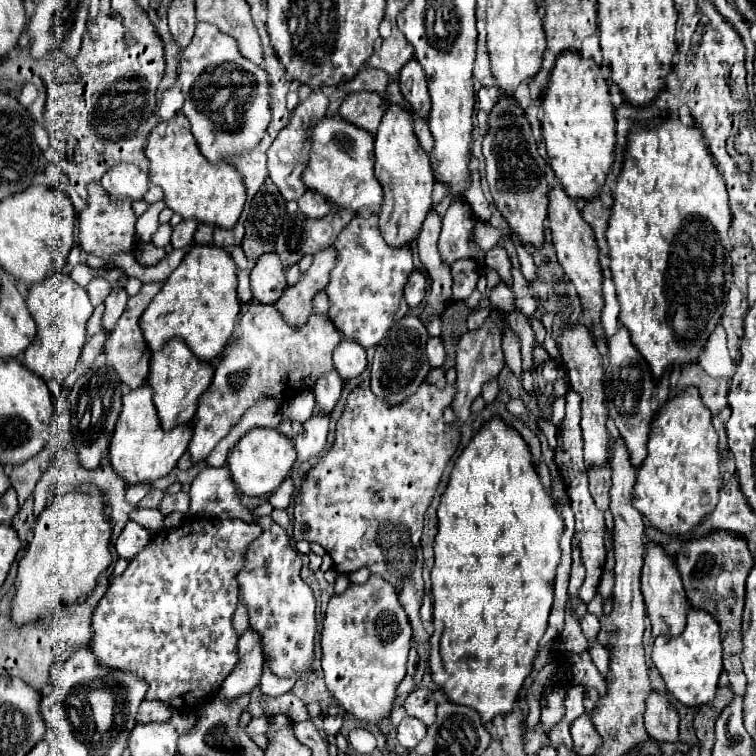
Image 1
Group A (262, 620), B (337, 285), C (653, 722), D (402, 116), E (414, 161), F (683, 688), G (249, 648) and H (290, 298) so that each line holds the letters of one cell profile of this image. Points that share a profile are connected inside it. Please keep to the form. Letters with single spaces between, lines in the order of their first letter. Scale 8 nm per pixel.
A
B
C
D E
F
G
H

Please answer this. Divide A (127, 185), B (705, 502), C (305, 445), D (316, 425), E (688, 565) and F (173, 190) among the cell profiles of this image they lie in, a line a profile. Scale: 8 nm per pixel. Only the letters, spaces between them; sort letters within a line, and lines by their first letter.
A
B
C D
E
F

